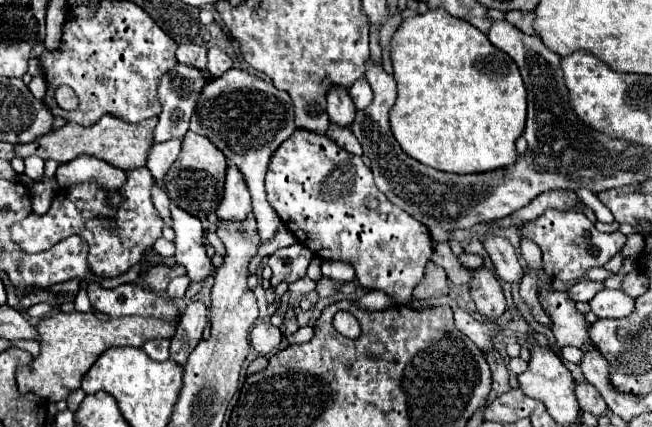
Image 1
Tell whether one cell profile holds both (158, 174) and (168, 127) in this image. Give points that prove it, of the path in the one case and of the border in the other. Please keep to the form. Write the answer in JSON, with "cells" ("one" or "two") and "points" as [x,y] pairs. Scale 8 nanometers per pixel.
{"cells":"two","points":[[154,143],[166,142],[167,140],[172,139],[182,139]]}

